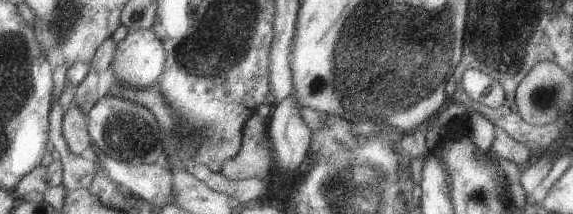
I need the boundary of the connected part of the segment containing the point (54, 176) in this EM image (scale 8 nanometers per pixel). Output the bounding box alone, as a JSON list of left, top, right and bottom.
[17,160,65,197]

